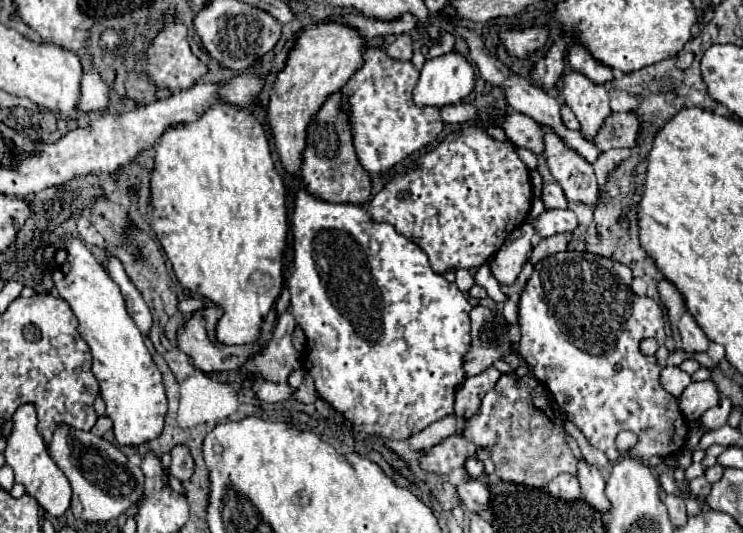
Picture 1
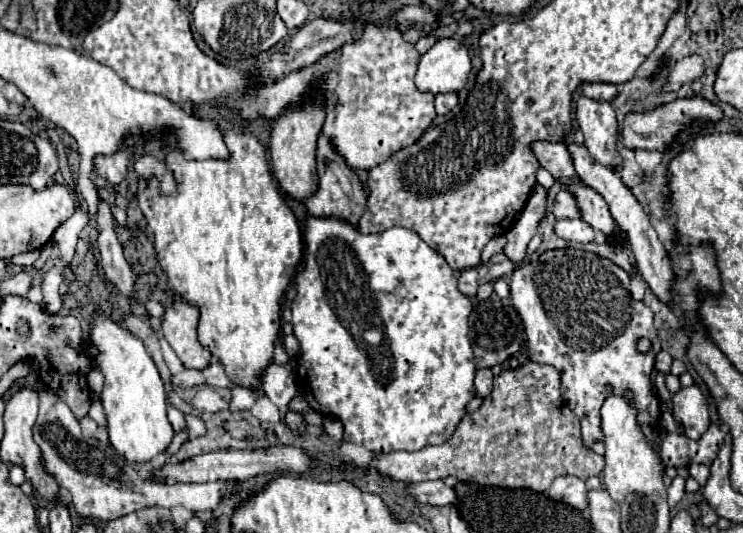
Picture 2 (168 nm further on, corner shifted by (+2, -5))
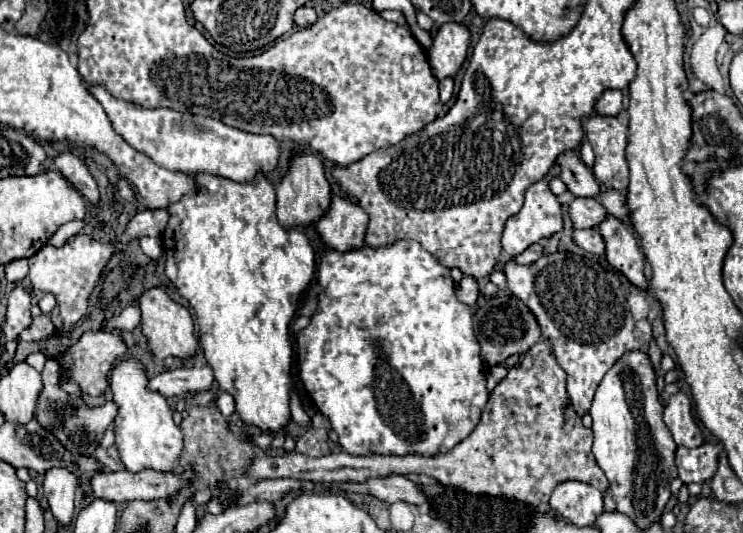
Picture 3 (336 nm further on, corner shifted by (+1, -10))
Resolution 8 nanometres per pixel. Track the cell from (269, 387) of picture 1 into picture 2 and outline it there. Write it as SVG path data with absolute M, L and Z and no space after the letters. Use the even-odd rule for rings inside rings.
M234 385L232 389L232 399L230 399L230 411L244 411L250 409L260 397L264 397L264 393L256 391L256 389L244 389Z

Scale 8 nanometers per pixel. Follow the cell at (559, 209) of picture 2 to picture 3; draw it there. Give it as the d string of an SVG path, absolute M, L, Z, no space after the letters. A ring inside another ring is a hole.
M575 198L569 204L569 216L573 228L593 228L601 220L605 220L607 212L595 198Z

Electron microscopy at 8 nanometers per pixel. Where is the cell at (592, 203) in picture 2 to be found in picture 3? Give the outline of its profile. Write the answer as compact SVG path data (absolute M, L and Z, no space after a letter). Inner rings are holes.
M607 216L601 224L597 224L597 232L601 232L605 240L607 262L625 274L629 282L647 290L647 280L643 276L643 252L633 230L615 216Z

